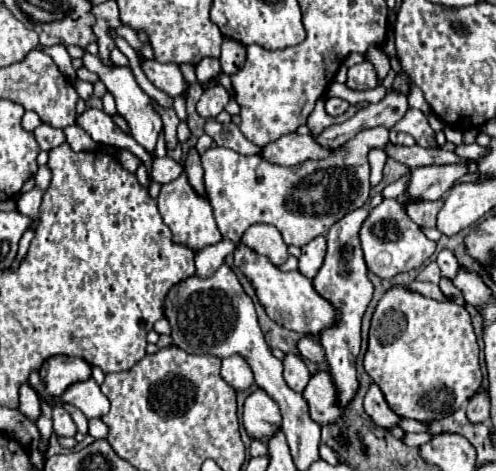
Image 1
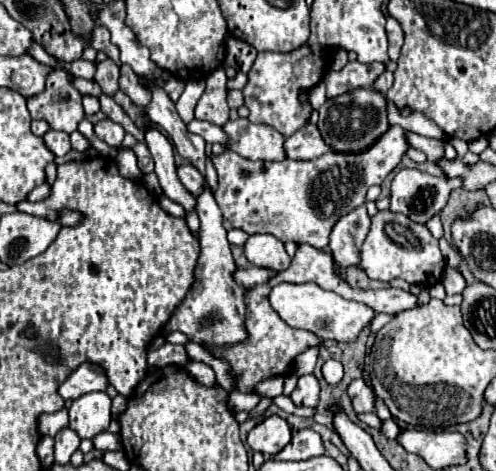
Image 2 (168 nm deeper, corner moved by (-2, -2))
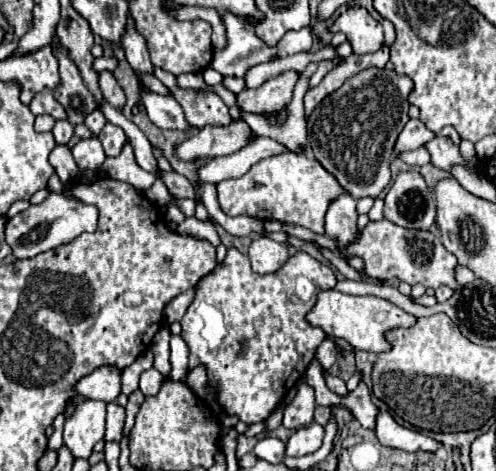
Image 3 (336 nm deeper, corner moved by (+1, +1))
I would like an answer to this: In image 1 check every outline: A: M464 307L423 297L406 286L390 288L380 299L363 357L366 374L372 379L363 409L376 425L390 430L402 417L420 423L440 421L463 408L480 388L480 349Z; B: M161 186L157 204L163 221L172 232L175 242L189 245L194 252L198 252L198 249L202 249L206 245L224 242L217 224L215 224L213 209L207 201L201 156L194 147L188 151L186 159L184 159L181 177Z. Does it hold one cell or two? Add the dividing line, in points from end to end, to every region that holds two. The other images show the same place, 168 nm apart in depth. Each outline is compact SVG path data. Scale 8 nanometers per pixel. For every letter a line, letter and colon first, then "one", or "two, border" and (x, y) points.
A: two, border (372, 382), (383, 395), (385, 403), (400, 418)
B: two, border (184, 171), (189, 185), (206, 198)

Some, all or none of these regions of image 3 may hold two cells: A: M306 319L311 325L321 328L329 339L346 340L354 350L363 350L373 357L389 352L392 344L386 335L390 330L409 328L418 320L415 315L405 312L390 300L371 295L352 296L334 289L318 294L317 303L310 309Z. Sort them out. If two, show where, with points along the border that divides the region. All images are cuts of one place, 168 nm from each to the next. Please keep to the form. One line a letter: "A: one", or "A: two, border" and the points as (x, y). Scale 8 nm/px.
A: one

